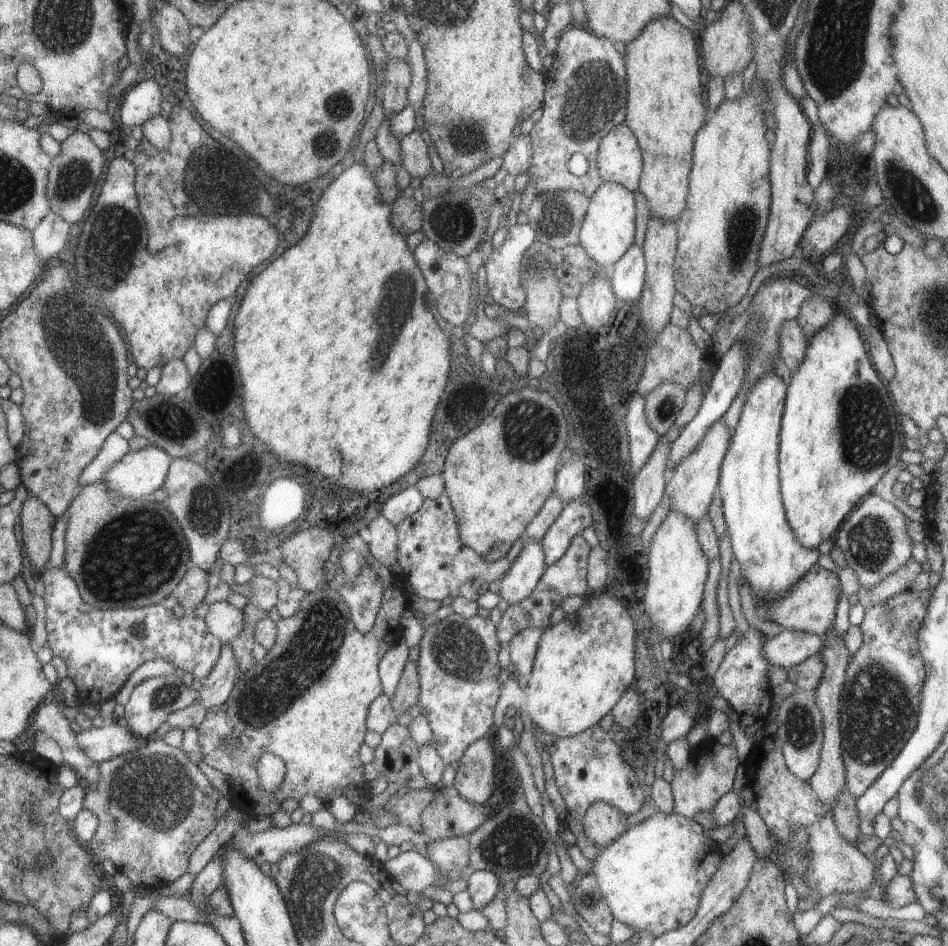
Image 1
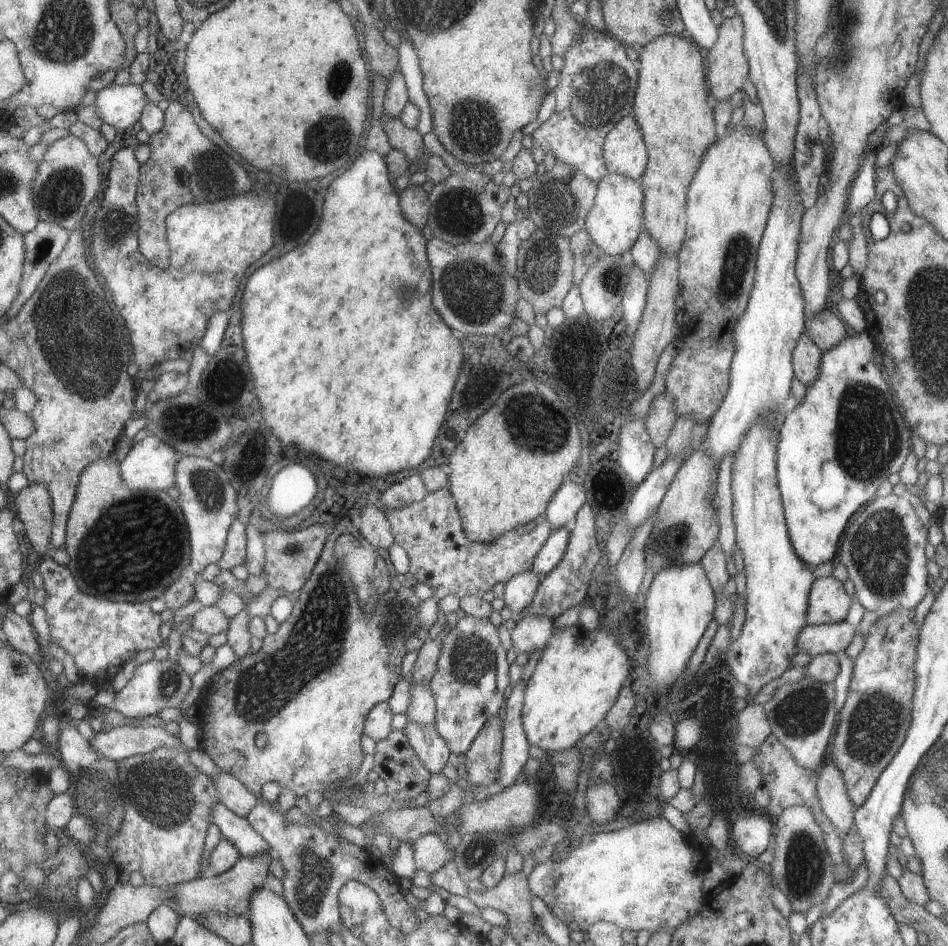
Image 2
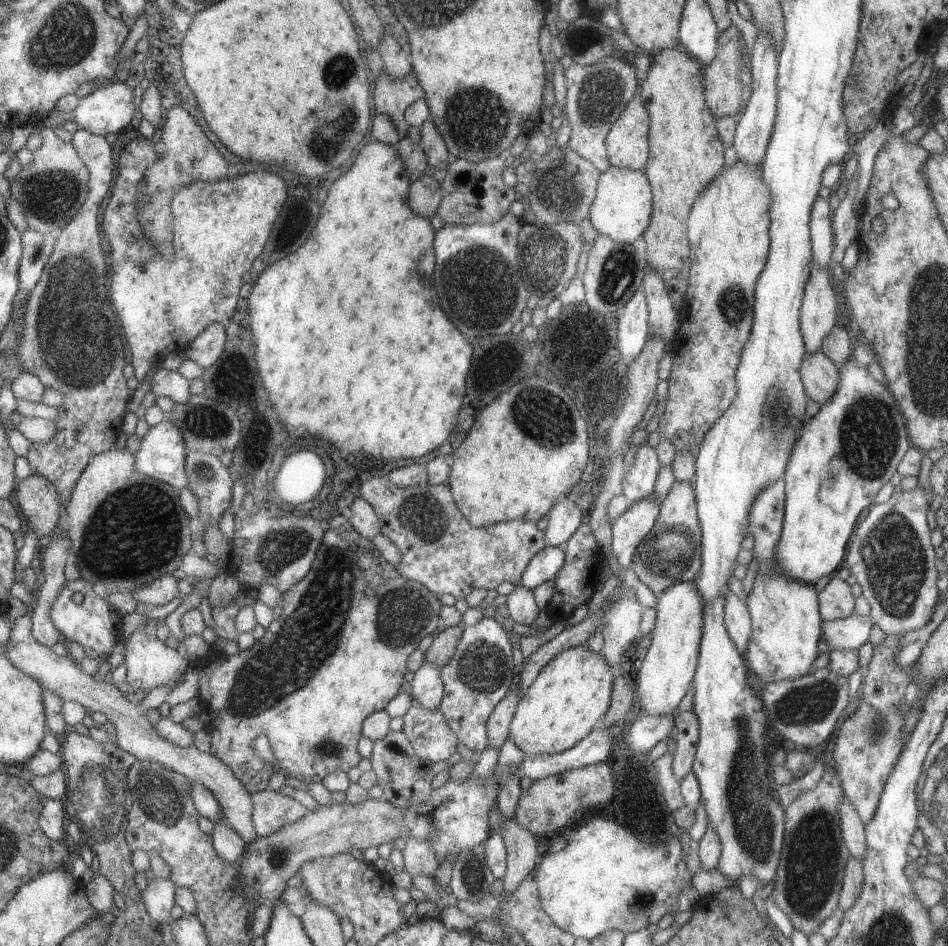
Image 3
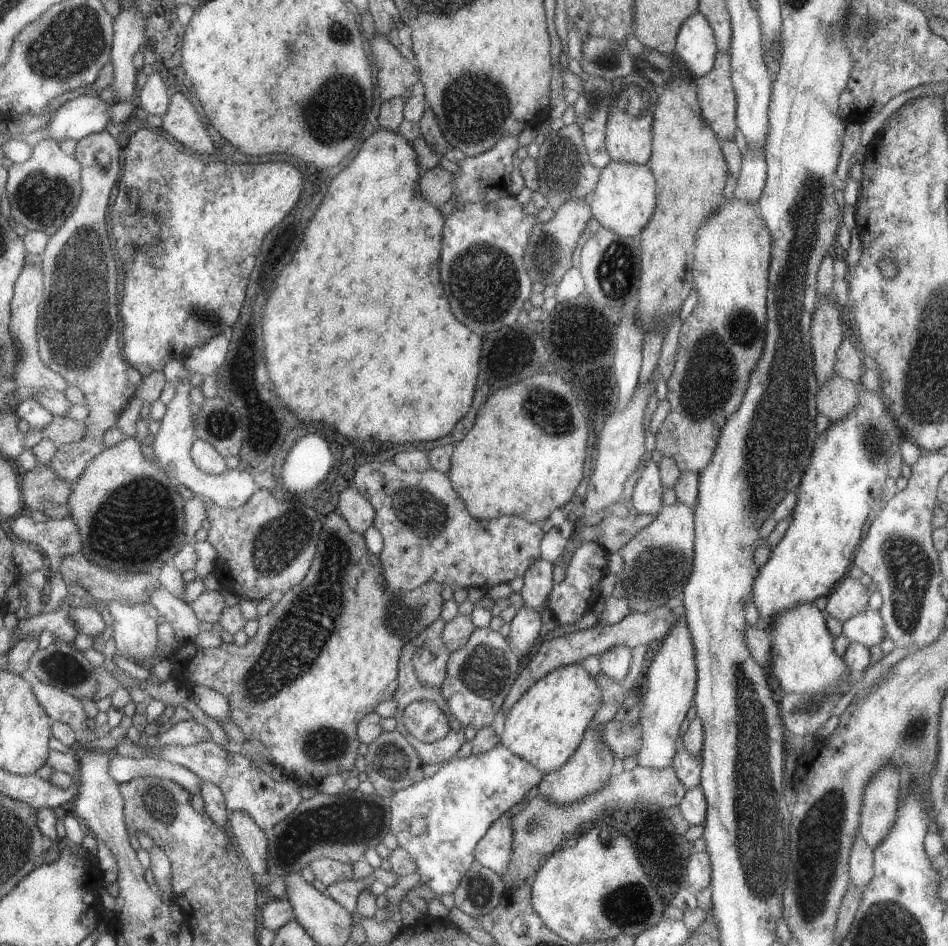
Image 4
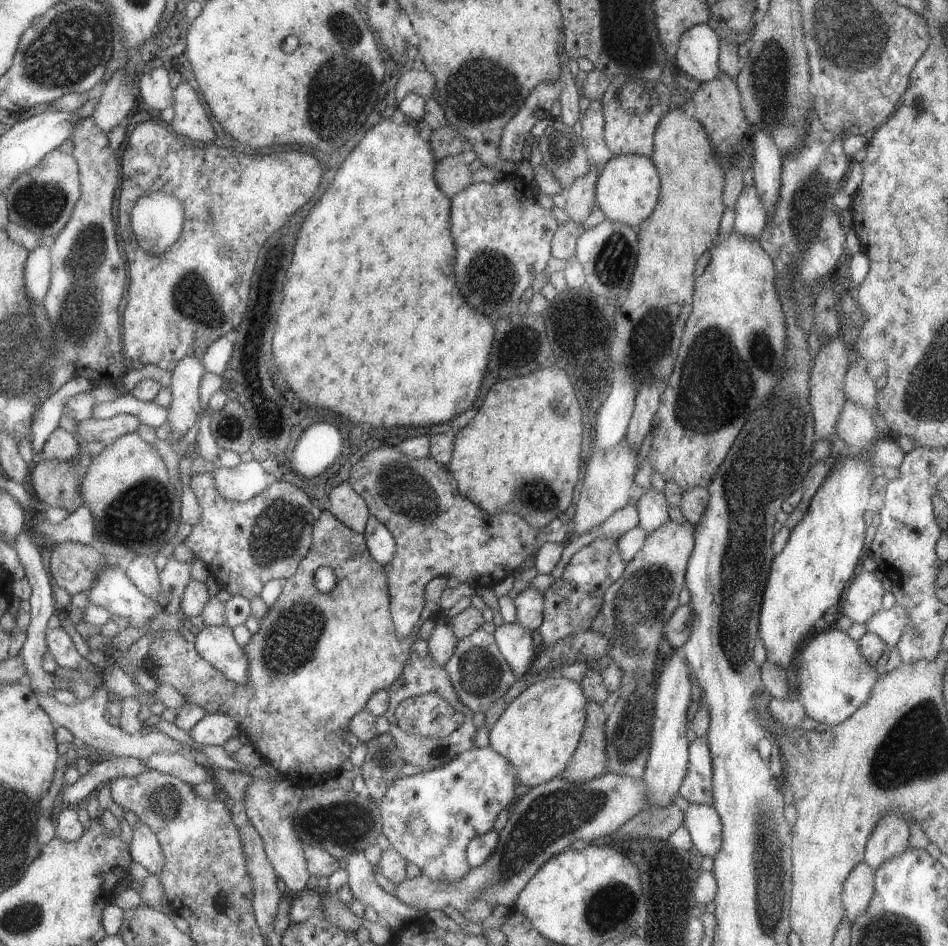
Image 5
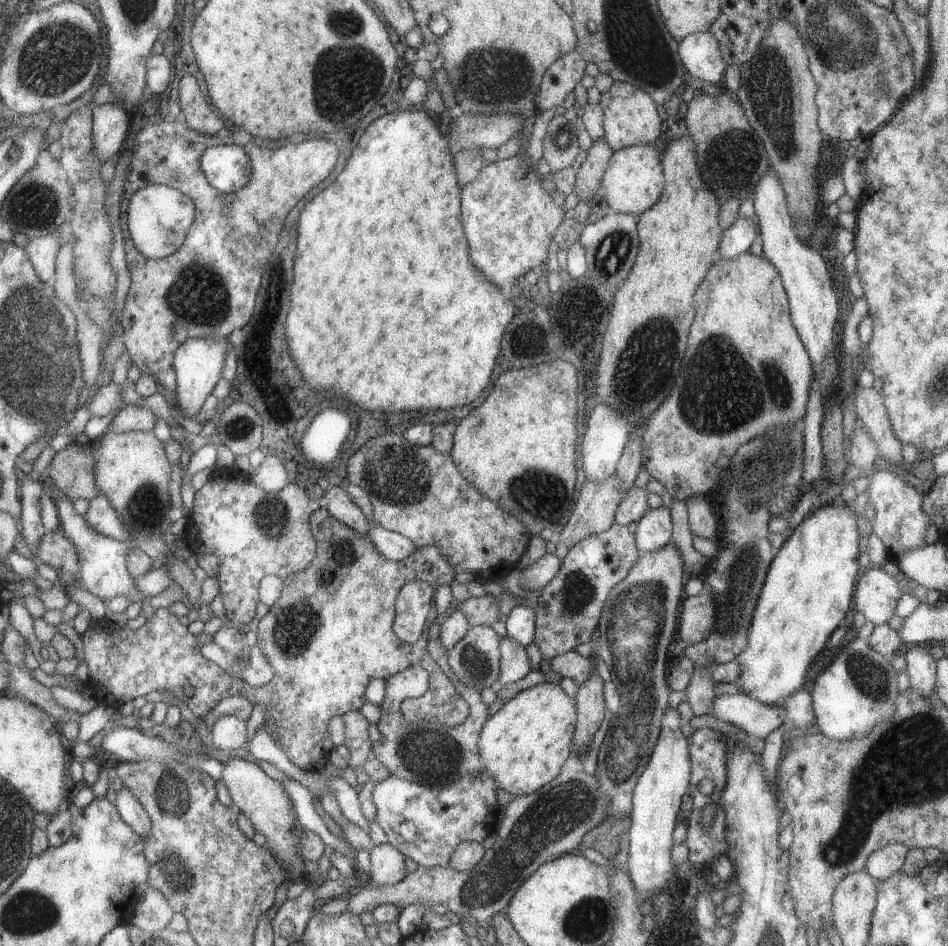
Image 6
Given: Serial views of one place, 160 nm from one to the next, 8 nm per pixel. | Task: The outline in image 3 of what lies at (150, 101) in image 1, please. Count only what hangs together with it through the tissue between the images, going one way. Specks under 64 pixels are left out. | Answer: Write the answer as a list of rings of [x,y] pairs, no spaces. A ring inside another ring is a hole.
[[[115,80],[94,89],[78,99],[69,127],[83,129],[102,137],[108,132],[119,134],[130,128],[134,125],[135,112],[131,90],[123,81]]]

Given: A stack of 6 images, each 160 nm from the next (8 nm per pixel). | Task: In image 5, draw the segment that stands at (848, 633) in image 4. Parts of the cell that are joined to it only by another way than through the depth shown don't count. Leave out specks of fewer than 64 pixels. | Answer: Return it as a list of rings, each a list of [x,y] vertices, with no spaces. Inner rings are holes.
[[[895,604],[874,612],[862,625],[865,633],[877,635],[887,646],[895,647],[907,619],[904,608]]]

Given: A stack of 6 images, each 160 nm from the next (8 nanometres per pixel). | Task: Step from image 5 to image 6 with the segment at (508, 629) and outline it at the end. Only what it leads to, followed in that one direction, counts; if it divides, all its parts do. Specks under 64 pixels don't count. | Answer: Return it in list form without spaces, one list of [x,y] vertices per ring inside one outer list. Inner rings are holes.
[[[501,635],[498,638],[500,648],[500,669],[497,685],[517,682],[531,669],[529,659],[525,653],[525,647],[515,642],[509,635]]]

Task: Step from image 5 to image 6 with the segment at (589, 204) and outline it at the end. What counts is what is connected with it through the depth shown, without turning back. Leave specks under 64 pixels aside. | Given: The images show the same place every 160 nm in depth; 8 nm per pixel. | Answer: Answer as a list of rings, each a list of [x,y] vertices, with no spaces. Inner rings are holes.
[[[604,138],[588,148],[584,161],[575,173],[574,192],[578,202],[588,201],[597,192],[612,152]]]

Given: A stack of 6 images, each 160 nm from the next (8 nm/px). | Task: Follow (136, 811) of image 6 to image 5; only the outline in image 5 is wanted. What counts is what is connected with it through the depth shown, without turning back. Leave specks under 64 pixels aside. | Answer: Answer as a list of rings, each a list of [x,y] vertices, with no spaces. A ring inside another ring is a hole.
[[[140,821],[137,829],[132,831],[132,841],[128,851],[134,864],[143,866],[148,873],[157,875],[164,865],[164,856],[157,837]]]

